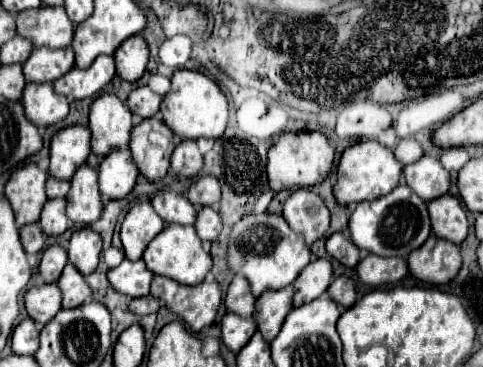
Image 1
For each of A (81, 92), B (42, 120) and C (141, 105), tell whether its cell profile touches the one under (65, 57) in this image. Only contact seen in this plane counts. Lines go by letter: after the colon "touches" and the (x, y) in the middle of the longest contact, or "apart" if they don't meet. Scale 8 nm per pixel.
A: touches (63, 75)
B: touches (40, 82)
C: apart

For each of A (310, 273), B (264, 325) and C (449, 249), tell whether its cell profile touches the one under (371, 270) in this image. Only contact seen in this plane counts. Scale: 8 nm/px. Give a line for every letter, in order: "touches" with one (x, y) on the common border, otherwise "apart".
A: apart
B: apart
C: touches (407, 267)

